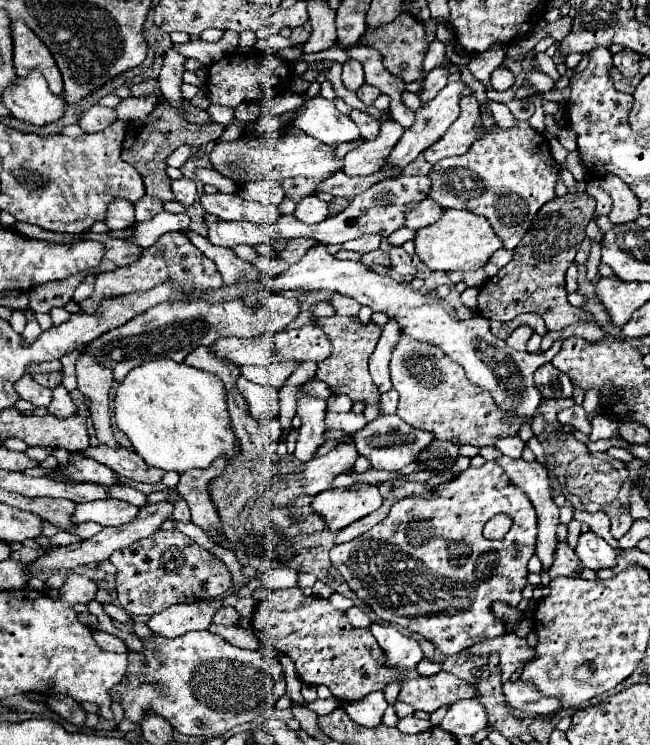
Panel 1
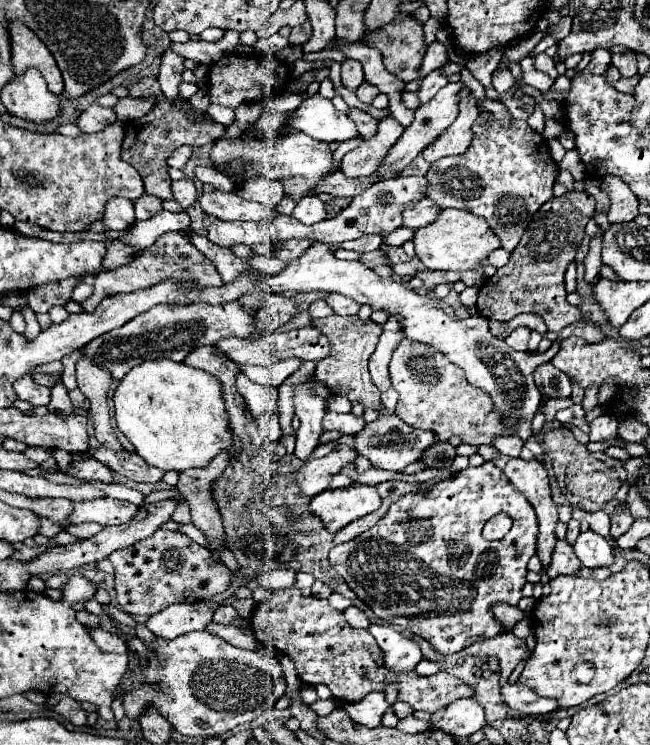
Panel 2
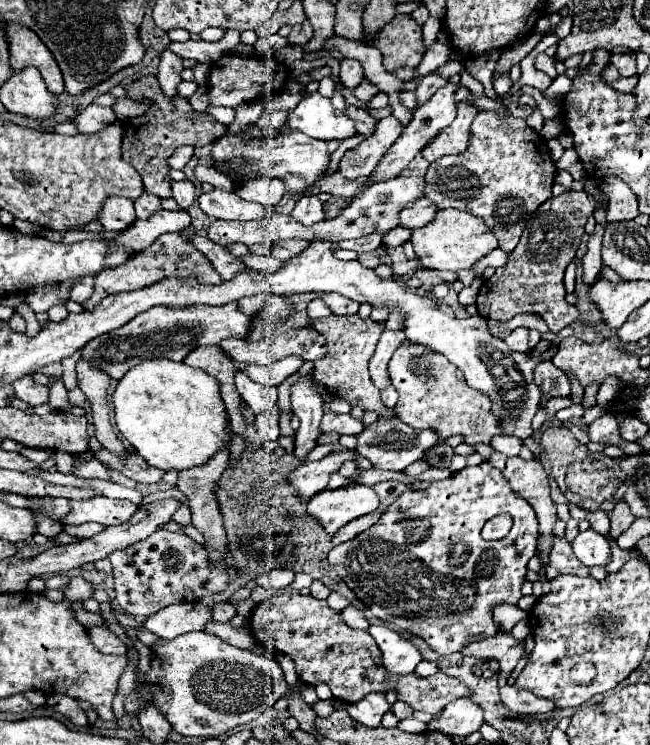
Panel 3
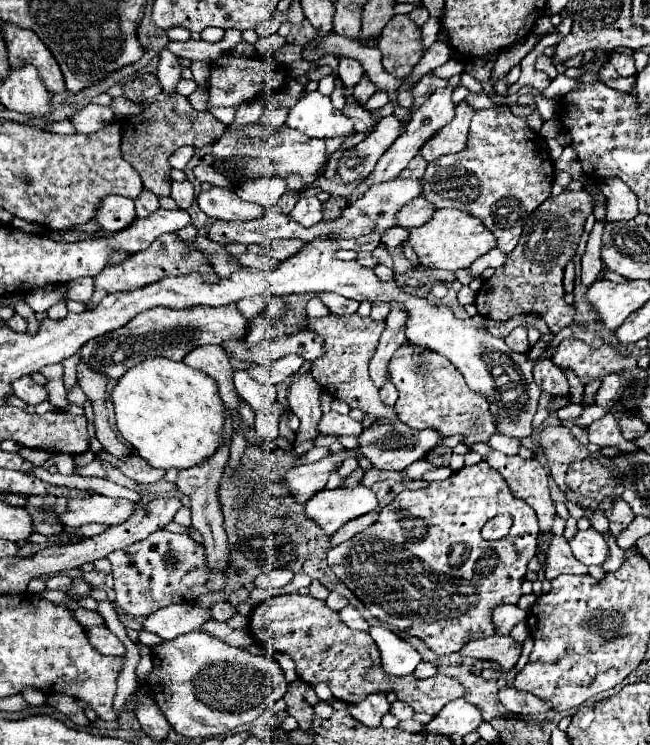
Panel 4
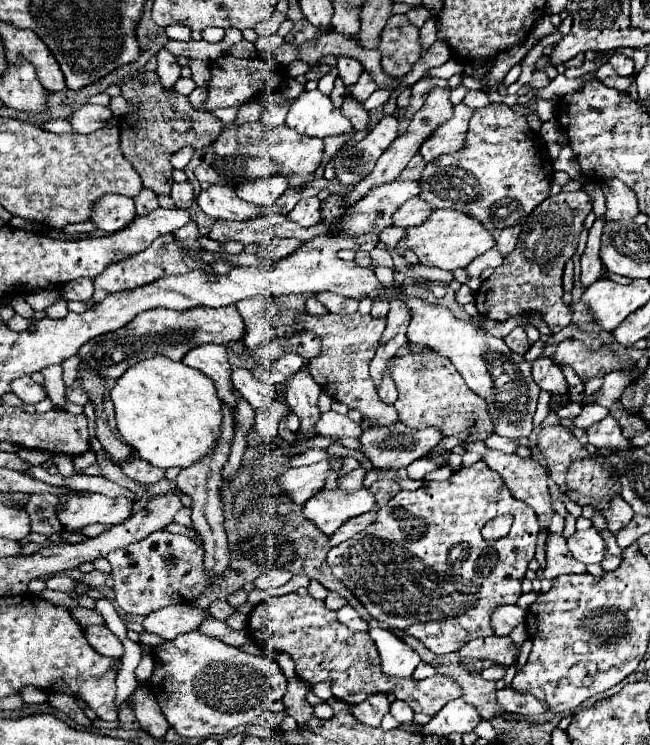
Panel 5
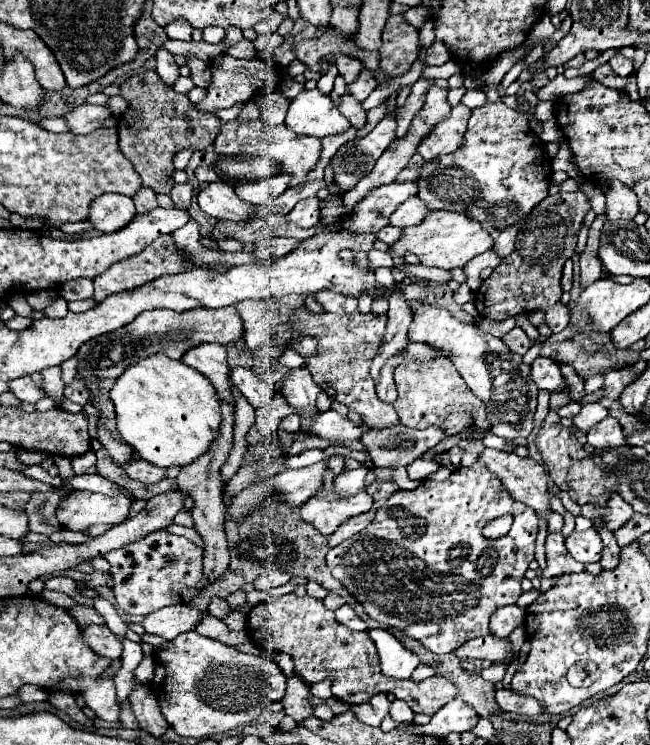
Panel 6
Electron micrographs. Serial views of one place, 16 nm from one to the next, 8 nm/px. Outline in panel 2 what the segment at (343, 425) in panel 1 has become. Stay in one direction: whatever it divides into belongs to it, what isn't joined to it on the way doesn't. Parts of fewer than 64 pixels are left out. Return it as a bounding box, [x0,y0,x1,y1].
[324,412,364,434]

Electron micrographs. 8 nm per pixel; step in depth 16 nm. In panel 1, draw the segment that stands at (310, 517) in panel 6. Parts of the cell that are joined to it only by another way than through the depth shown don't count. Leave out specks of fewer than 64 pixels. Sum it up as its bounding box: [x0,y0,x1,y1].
[310,482,382,532]

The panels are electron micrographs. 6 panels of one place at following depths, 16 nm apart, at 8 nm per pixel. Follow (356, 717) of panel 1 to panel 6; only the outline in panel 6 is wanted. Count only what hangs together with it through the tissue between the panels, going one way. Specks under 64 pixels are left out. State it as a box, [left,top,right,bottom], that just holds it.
[352,694,390,726]

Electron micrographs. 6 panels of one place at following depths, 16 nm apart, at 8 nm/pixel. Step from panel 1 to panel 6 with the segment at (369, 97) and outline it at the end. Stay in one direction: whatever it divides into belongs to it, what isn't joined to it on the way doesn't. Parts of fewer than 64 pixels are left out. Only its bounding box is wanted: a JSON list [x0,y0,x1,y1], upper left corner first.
[348,68,378,102]

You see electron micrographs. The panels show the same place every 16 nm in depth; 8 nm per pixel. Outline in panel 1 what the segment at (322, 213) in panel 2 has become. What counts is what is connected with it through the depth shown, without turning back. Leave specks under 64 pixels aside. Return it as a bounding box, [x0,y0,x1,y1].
[294,194,328,224]

